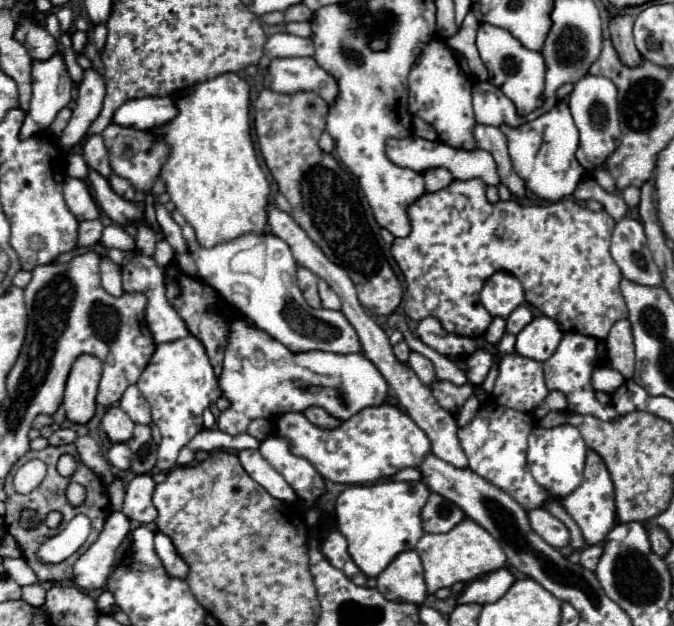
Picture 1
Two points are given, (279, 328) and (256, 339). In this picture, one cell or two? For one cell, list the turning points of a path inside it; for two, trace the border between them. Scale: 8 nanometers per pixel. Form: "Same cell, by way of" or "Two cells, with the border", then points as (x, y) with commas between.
Two cells, with the border (234, 307), (249, 319), (251, 323), (258, 326), (258, 328), (277, 338), (284, 346), (289, 346), (290, 350), (313, 350)

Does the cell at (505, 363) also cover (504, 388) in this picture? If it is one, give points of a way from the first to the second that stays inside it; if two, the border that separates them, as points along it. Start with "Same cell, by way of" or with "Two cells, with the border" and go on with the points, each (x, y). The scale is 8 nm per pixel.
Same cell, by way of (504, 376)

